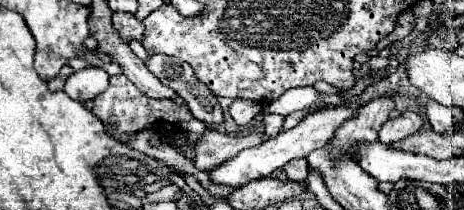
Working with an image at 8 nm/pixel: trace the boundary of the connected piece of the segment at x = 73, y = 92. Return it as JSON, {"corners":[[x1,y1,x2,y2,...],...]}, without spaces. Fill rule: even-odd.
{"corners":[[86,68,74,72,64,86,64,92,78,102,88,102,108,88,108,74,102,68]]}

